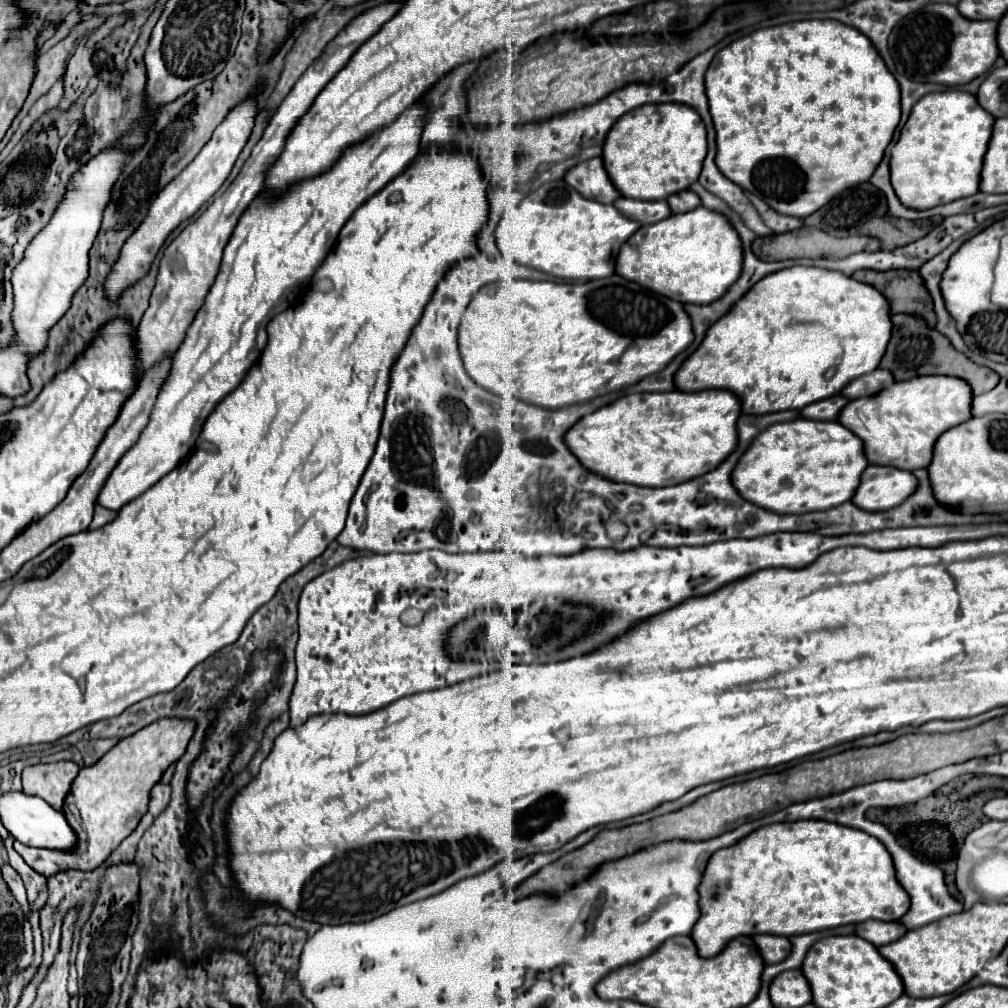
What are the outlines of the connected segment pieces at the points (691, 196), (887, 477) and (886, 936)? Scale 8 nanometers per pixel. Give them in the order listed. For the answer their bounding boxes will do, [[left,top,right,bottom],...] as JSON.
[[667,191,701,213],[851,465,917,511],[855,919,907,947]]

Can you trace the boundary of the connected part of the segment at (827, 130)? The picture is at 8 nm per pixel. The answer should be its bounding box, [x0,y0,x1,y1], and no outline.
[705,19,901,219]

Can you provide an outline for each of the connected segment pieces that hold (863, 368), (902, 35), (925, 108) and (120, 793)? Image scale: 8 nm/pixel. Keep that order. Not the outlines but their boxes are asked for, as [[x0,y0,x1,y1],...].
[[675,267,891,415],[889,3,999,87],[891,89,995,209],[15,719,197,877]]

